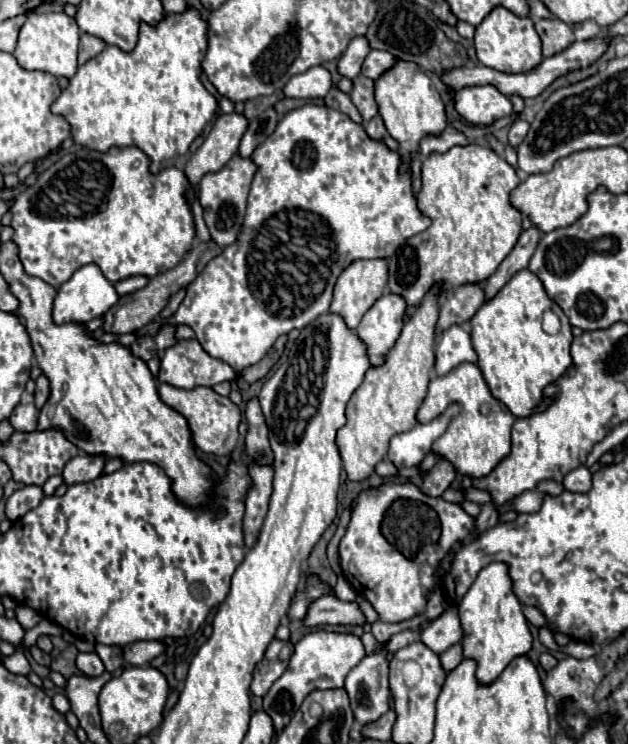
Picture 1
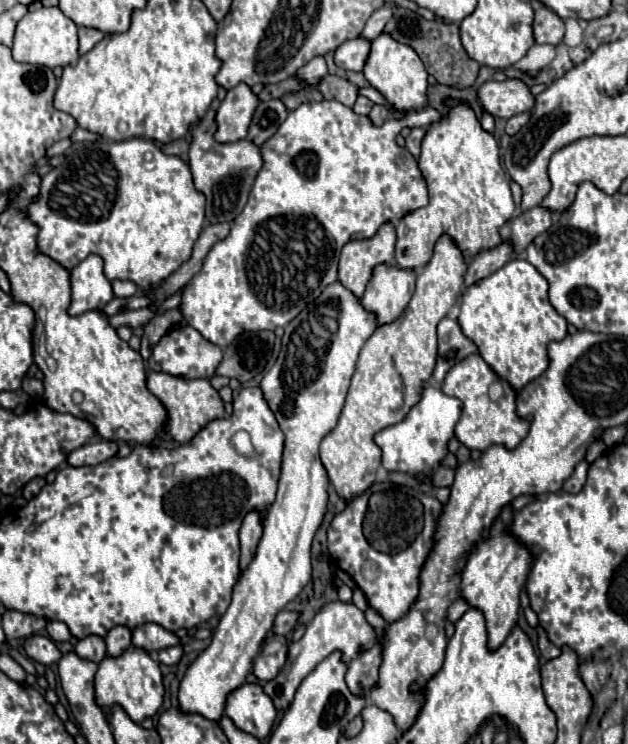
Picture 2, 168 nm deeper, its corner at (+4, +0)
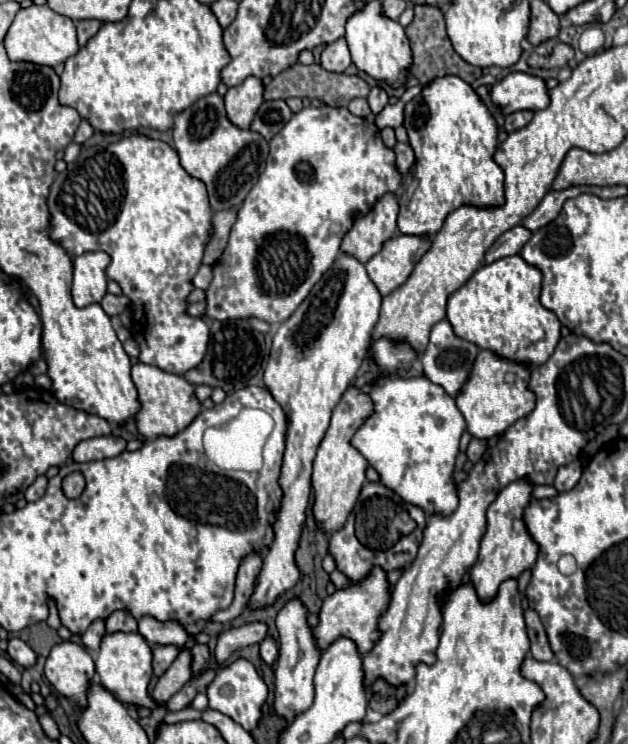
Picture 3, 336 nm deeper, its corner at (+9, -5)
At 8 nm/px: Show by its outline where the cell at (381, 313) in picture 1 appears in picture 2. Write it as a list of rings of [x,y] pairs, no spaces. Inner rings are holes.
[[[377,265],[373,269],[373,277],[361,303],[375,315],[377,327],[393,323],[405,311],[415,293],[415,279],[417,275],[413,271],[401,271],[397,267]]]

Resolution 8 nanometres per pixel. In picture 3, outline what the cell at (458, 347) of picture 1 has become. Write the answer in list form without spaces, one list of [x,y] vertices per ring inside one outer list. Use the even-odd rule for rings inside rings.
[[[440,320],[438,324],[432,326],[432,332],[430,332],[430,342],[426,346],[426,350],[420,354],[420,360],[424,364],[424,374],[434,382],[434,384],[440,384],[452,398],[458,396],[462,392],[462,386],[466,384],[468,376],[470,376],[470,368],[478,356],[478,346],[468,342],[468,340],[462,340],[460,336],[454,334],[452,330],[452,324],[448,320]]]

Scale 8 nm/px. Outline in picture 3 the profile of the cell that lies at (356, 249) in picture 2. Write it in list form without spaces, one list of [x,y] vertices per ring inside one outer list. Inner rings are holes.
[[[386,192],[386,196],[380,196],[374,202],[374,208],[368,214],[354,218],[350,232],[342,240],[342,252],[348,252],[360,262],[368,262],[380,252],[382,244],[396,234],[396,218],[398,196]]]

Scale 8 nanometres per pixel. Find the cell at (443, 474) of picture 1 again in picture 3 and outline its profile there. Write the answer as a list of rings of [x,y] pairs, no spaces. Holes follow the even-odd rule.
[[[472,440],[466,454],[470,462],[478,462],[482,458],[482,454],[488,450],[488,442],[486,440]]]

